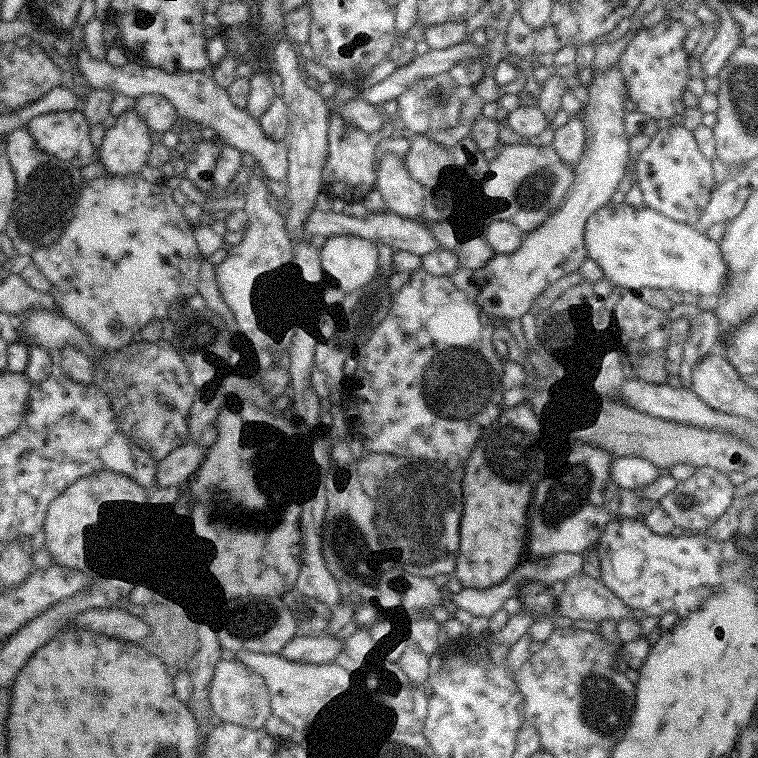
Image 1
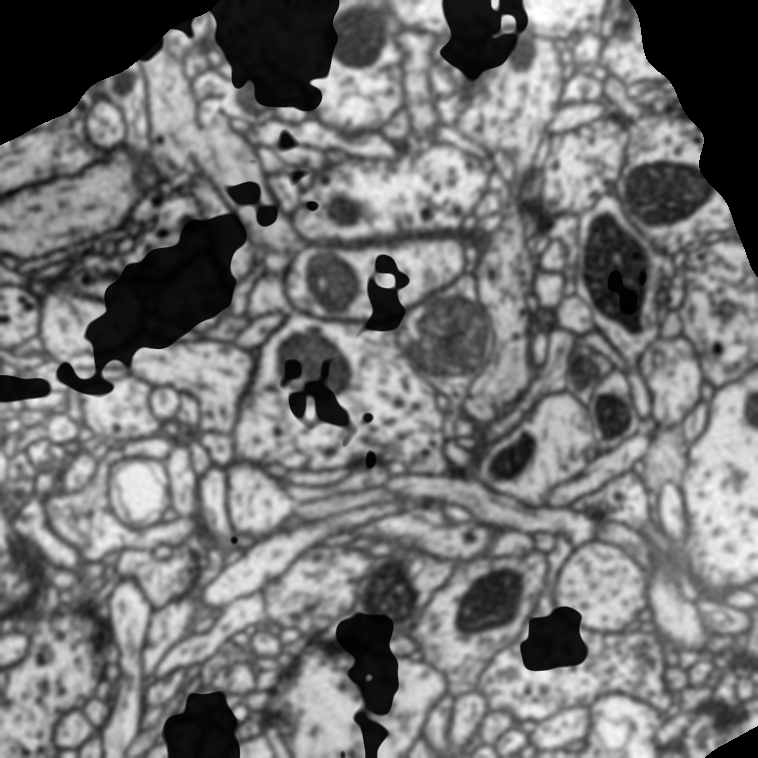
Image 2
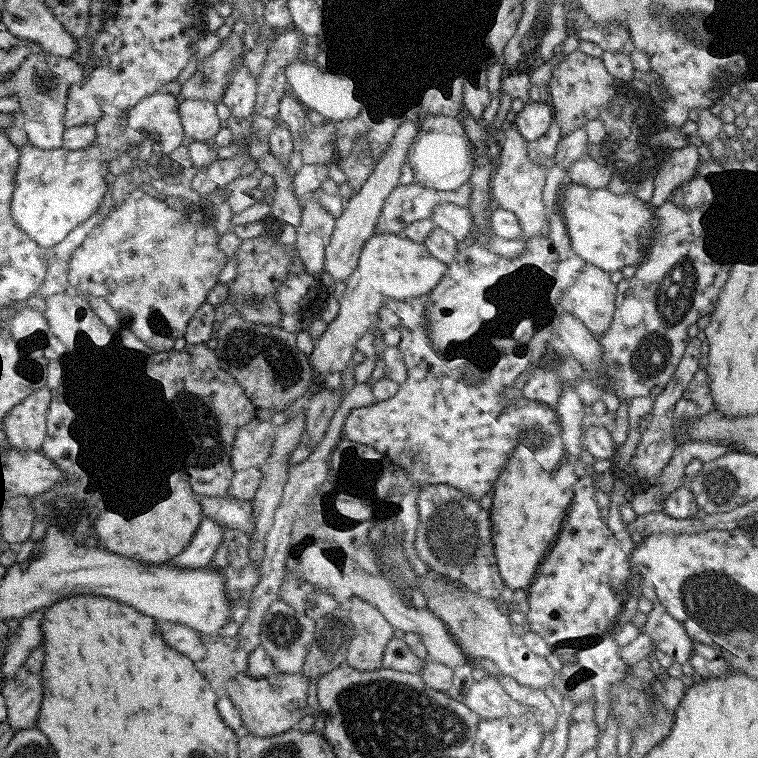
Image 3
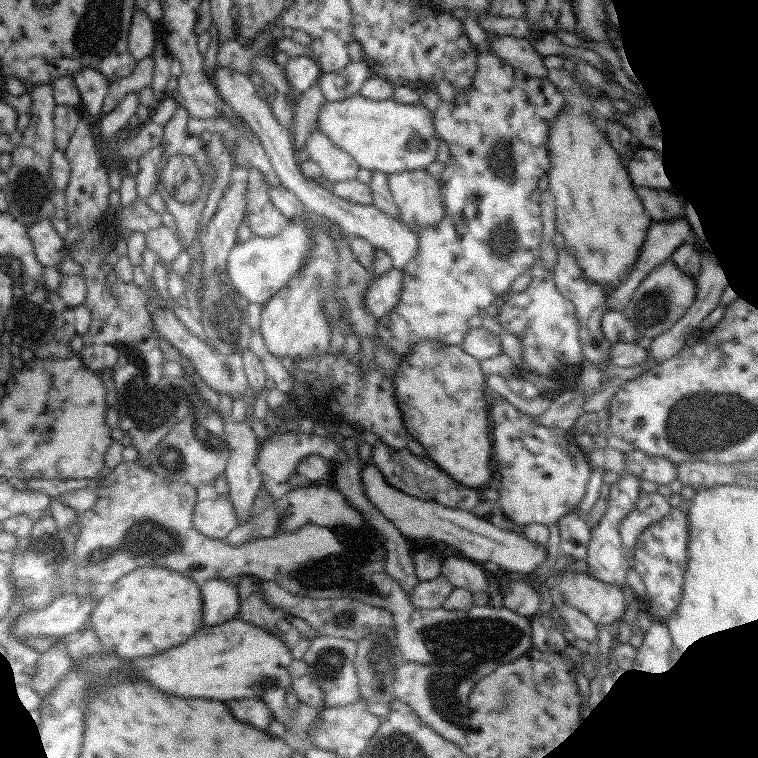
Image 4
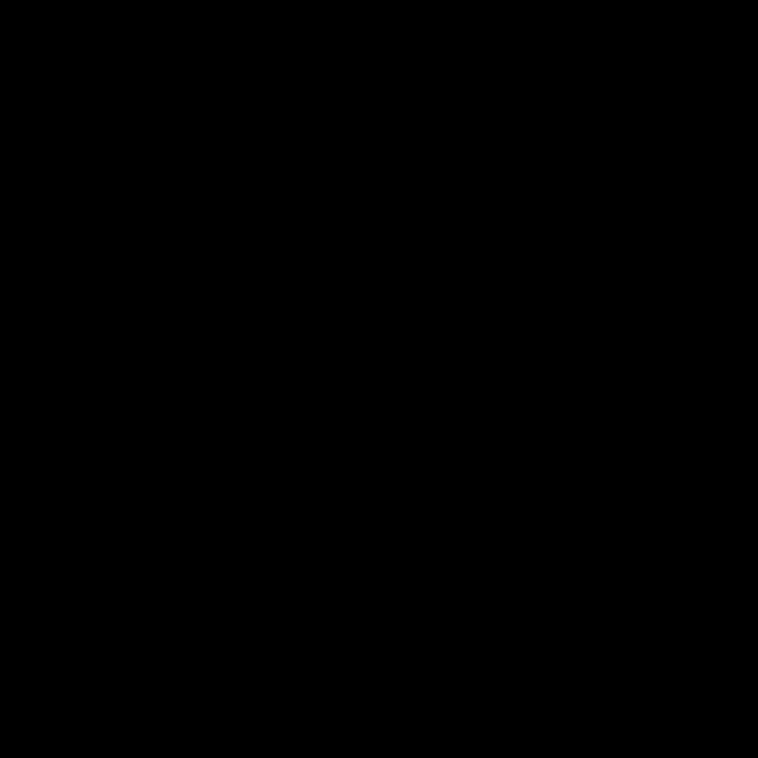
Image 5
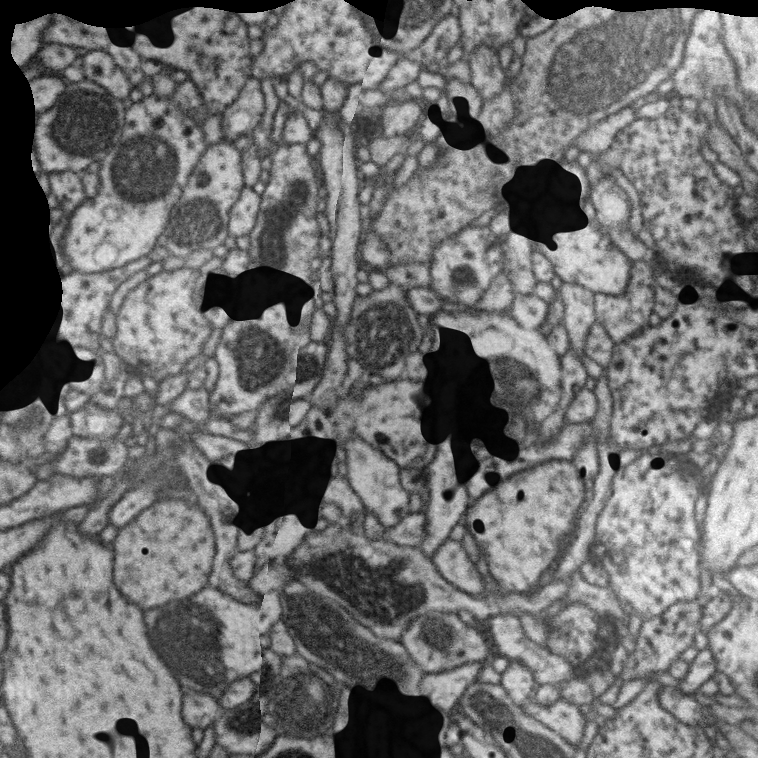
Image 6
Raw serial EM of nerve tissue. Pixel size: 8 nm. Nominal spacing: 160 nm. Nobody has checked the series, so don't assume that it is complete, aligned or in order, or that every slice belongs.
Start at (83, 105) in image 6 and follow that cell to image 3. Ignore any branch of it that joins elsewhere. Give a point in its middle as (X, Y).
(43, 88)

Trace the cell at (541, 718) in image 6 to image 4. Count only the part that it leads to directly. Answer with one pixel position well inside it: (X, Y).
(473, 538)

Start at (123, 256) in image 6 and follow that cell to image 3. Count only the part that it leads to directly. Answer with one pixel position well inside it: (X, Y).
(153, 29)

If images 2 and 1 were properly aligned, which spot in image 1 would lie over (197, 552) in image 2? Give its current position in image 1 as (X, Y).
(346, 196)

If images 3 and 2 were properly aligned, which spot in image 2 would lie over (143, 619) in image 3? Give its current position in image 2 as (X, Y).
(676, 542)

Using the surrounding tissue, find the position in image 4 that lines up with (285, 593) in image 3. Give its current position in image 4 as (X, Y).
(317, 623)

